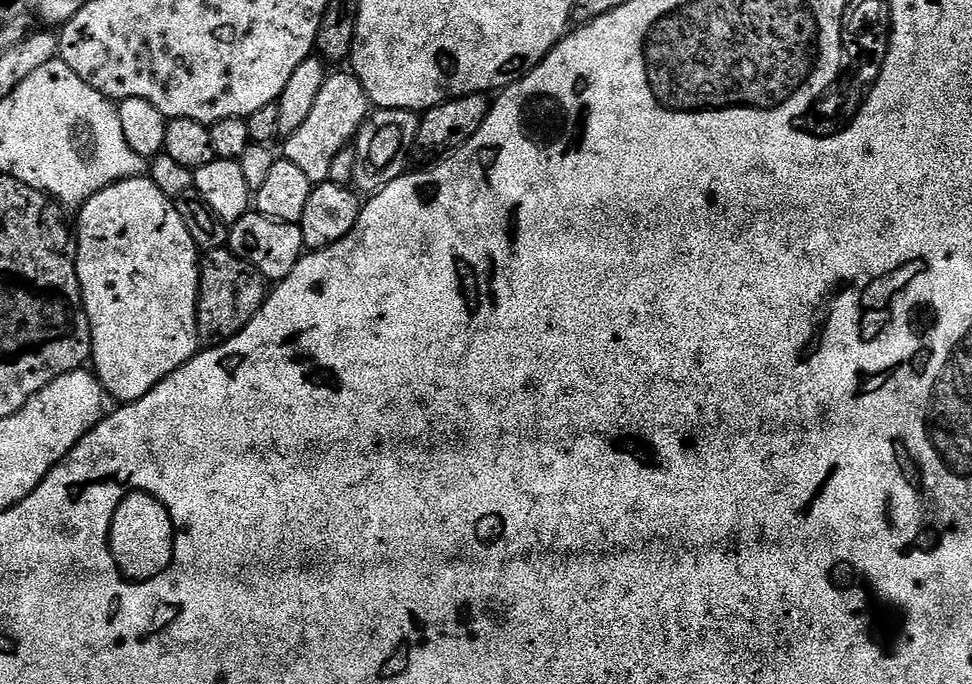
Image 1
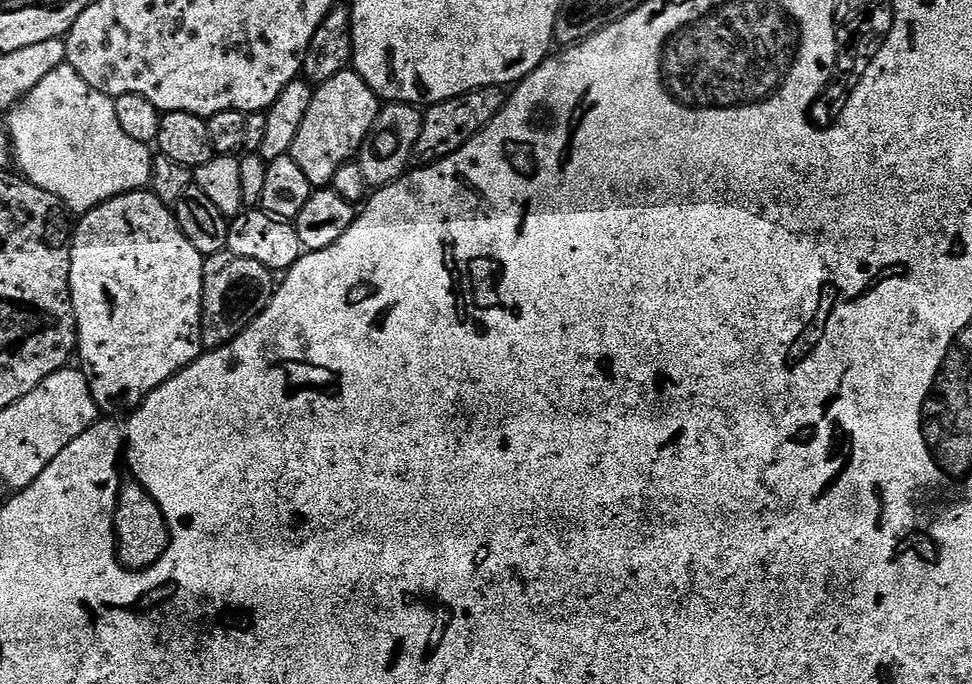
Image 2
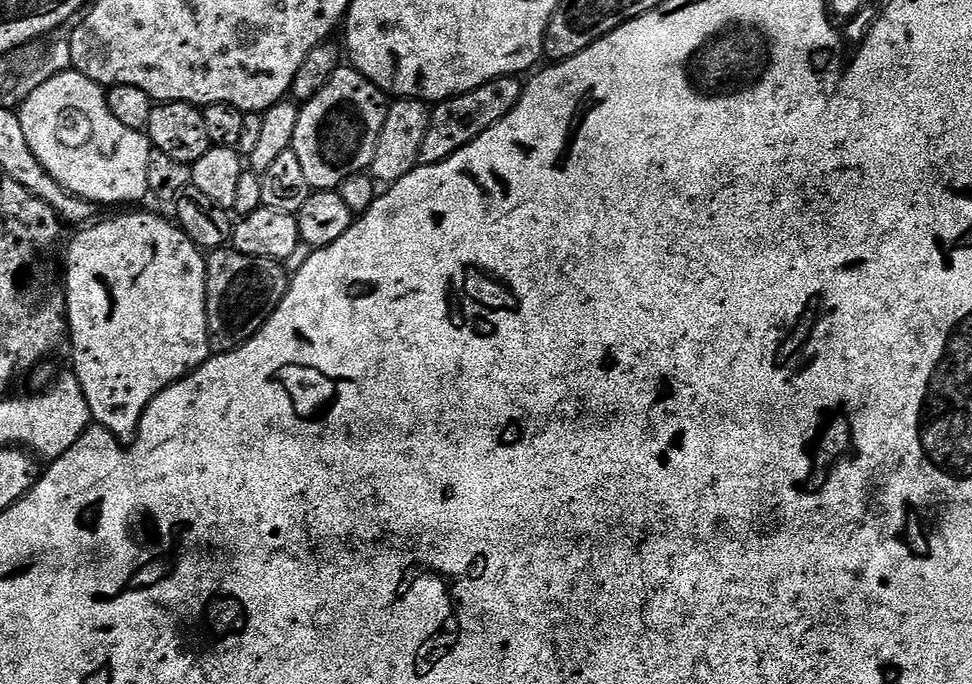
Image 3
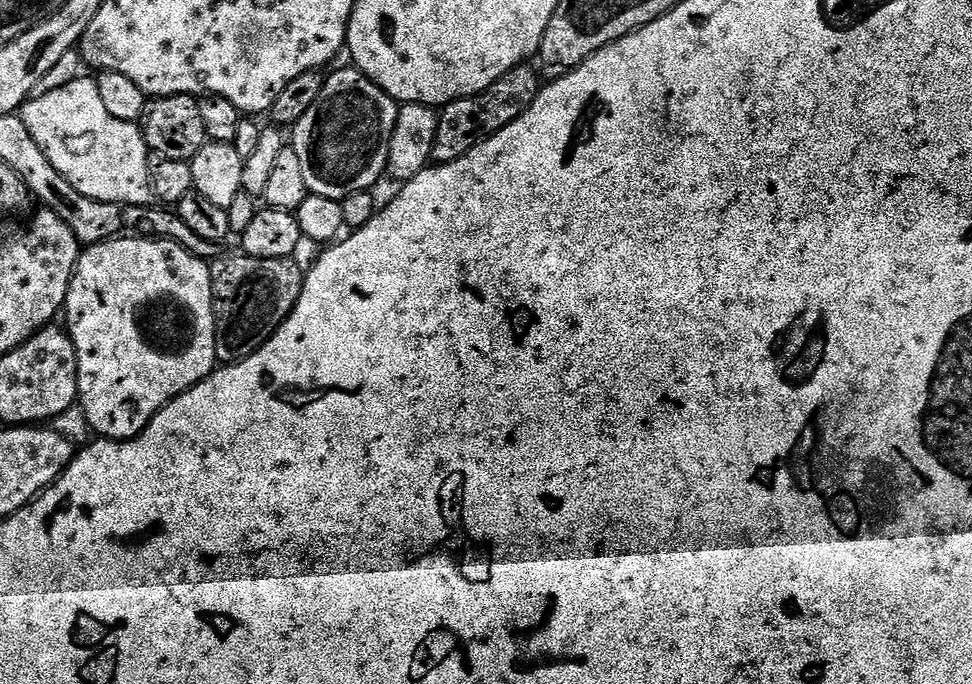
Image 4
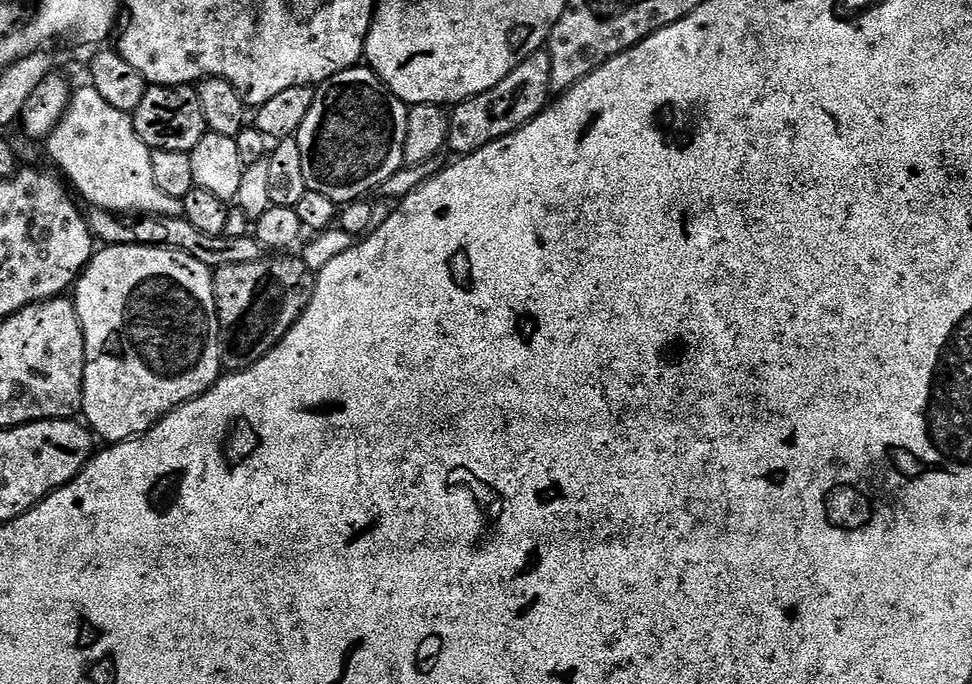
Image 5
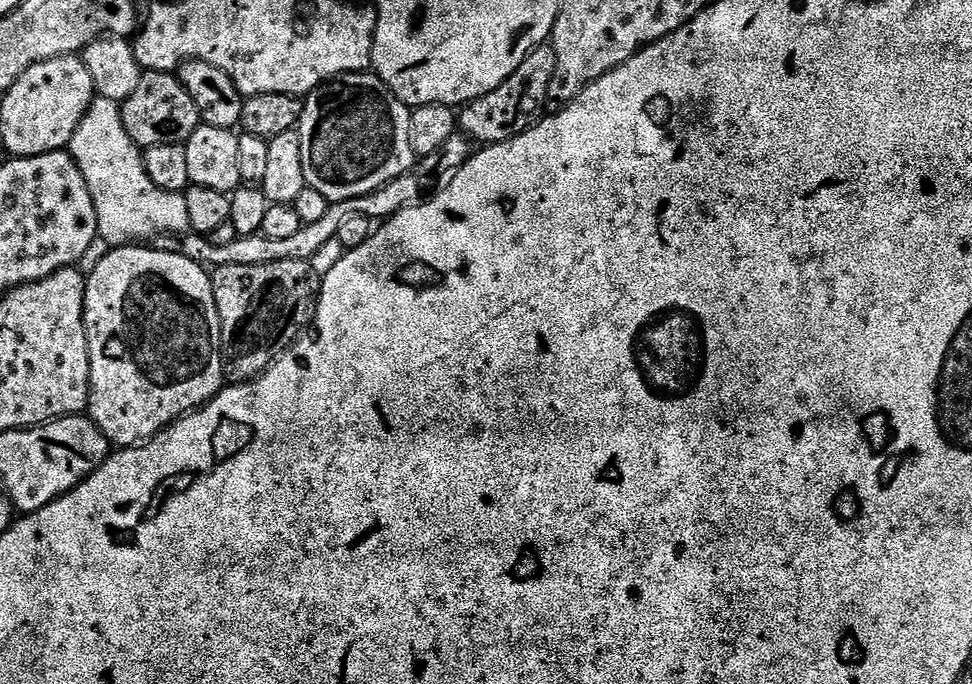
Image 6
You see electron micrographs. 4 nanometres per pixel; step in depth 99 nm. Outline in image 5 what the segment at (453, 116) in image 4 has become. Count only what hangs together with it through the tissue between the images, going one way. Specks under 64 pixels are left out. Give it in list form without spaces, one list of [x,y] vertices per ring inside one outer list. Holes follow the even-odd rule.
[[[546,50],[530,54],[518,66],[514,66],[514,70],[510,70],[510,74],[506,74],[506,78],[498,82],[498,86],[464,100],[451,109],[448,117],[447,151],[456,152],[457,157],[468,156],[498,138],[514,135],[535,116],[544,112],[552,95],[550,54]]]

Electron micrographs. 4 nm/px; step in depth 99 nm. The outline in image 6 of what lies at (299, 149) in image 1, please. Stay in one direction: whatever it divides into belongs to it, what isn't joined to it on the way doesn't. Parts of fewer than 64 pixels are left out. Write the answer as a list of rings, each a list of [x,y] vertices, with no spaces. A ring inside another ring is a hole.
[[[375,71],[348,72],[344,76],[337,76],[335,80],[327,81],[320,85],[314,92],[308,93],[304,100],[304,113],[298,125],[298,131],[302,138],[302,174],[306,174],[307,187],[318,190],[318,194],[323,194],[329,202],[337,204],[343,200],[349,200],[355,196],[365,196],[382,186],[386,186],[394,178],[402,174],[413,171],[418,163],[418,157],[414,146],[410,142],[410,118],[412,109],[402,103],[396,95],[388,89],[384,81],[376,75]]]

